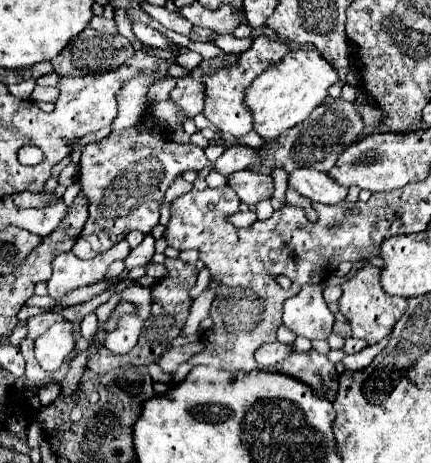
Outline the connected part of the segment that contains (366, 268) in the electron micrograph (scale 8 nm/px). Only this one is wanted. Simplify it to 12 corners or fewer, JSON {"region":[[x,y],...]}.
{"region":[[364,264],[342,284],[338,310],[352,336],[386,338],[406,298],[380,286],[380,268]]}

